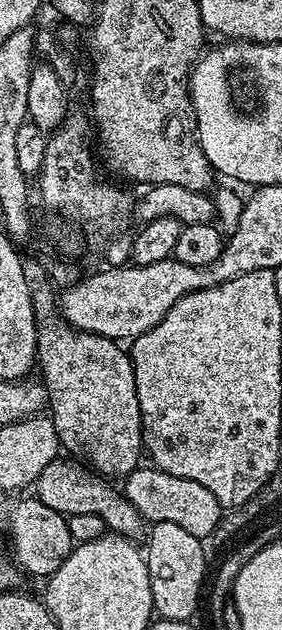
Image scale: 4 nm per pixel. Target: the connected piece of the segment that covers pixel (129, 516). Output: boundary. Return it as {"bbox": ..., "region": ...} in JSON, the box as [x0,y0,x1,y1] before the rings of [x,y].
{"bbox":[33,458,143,537],"region":[[[58,458],[47,464],[43,468],[43,472],[39,474],[37,481],[33,485],[35,496],[41,500],[47,508],[52,508],[62,516],[67,517],[69,515],[81,515],[82,513],[92,513],[95,516],[99,516],[102,522],[108,526],[108,529],[112,533],[117,533],[123,537],[136,537],[136,533],[143,525],[143,519],[140,514],[134,508],[133,504],[127,500],[122,494],[122,491],[115,487],[110,481],[107,481],[103,476],[97,474],[95,470],[91,469],[88,465],[85,465],[82,461],[73,458]]]}

